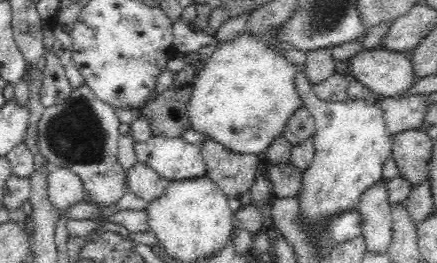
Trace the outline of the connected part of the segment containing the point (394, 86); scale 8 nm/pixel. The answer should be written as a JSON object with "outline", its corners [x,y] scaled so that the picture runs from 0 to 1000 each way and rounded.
{"outline":[[[867,183],[817,198],[794,278],[863,361],[913,369],[957,308],[943,243],[936,202]]]}

